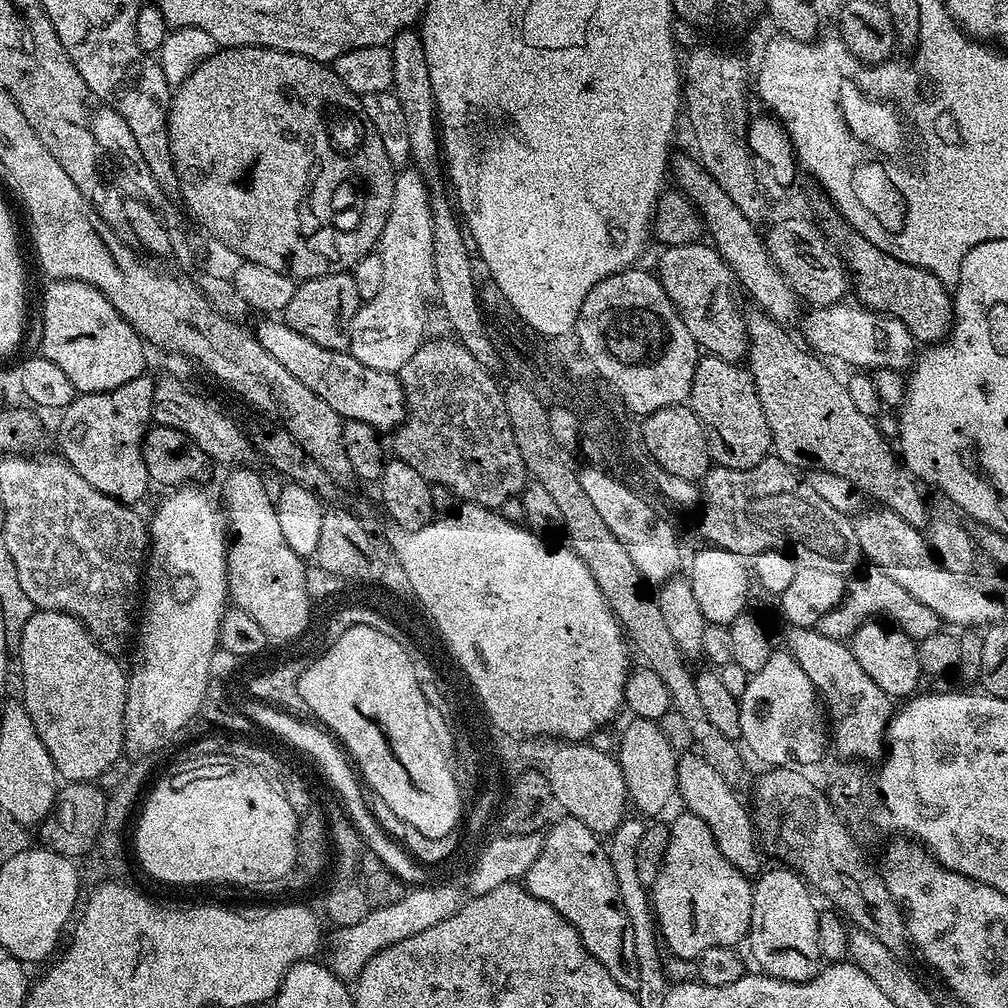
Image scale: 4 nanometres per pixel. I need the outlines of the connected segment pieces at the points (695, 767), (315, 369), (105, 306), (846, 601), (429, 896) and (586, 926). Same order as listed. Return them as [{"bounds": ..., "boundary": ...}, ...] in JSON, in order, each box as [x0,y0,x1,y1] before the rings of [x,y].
[{"bounds":[676,754,762,878],"boundary":[[[692,754],[681,755],[676,765],[676,790],[679,799],[684,799],[683,807],[687,811],[693,812],[698,818],[702,818],[702,822],[706,822],[706,826],[710,826],[710,834],[714,834],[714,842],[718,842],[718,850],[722,850],[726,860],[733,864],[741,874],[749,878],[759,877],[762,865],[760,865],[760,852],[756,849],[756,832],[752,829],[751,814],[744,810],[744,804],[740,801],[742,799],[737,791],[732,789],[726,779],[710,766],[710,762],[700,754],[688,755]]]},{"bounds":[254,319,408,434],"boundary":[[[283,319],[257,320],[260,321],[257,322],[256,328],[254,327],[254,335],[256,341],[266,350],[266,354],[270,354],[270,358],[275,358],[284,369],[290,370],[290,374],[294,374],[294,378],[298,378],[302,386],[310,386],[310,390],[314,390],[314,394],[318,394],[322,402],[326,402],[326,406],[330,406],[330,410],[334,410],[344,420],[366,422],[371,428],[384,434],[391,433],[404,423],[404,417],[408,414],[408,404],[404,401],[404,391],[397,373],[362,366],[362,362],[358,362],[358,358],[354,358],[349,351],[339,352],[318,346],[318,342],[310,342],[310,338],[302,338],[302,334],[298,334],[298,330],[294,330]]]},{"bounds":[42,280,145,393],"boundary":[[[52,280],[44,292],[42,355],[59,366],[77,393],[114,390],[145,375],[145,341],[94,286],[77,280]]]},{"bounds":[814,571,941,642],"boundary":[[[877,571],[875,575],[876,577],[868,576],[865,580],[856,580],[853,584],[851,581],[839,606],[833,612],[827,612],[822,618],[818,618],[818,622],[814,625],[816,629],[826,634],[826,638],[847,641],[863,624],[869,623],[870,618],[887,618],[911,640],[917,642],[922,638],[930,638],[930,634],[941,631],[941,618],[934,610],[930,610],[930,606],[918,602],[918,598],[914,598],[910,590],[898,586],[898,582],[894,582],[894,578],[890,578],[885,572]]]},{"bounds":[330,886,464,982],"boundary":[[[418,886],[407,891],[403,898],[391,906],[374,908],[366,918],[354,926],[339,928],[334,932],[330,961],[331,972],[345,982],[355,981],[365,968],[365,962],[386,946],[396,945],[404,938],[413,937],[430,926],[452,917],[464,903],[464,897],[456,886]]]},{"bounds":[522,819,638,992],"boundary":[[[557,819],[547,829],[542,854],[538,854],[534,866],[530,866],[528,873],[522,877],[522,883],[531,896],[554,906],[562,918],[574,925],[586,950],[590,950],[590,954],[598,958],[602,966],[606,966],[610,978],[614,978],[618,986],[635,992],[638,962],[635,958],[634,934],[623,909],[618,882],[605,845],[600,845],[601,837],[582,822],[563,819]]]}]

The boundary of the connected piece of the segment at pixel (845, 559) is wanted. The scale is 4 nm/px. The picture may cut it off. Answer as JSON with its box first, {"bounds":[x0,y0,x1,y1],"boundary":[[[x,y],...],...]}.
{"bounds":[700,458,862,576],"boundary":[[[765,458],[762,462],[758,462],[758,466],[747,468],[746,470],[738,470],[737,468],[721,468],[719,466],[709,467],[708,472],[702,477],[702,501],[704,500],[704,513],[700,516],[700,532],[705,536],[709,545],[725,548],[733,552],[735,556],[741,558],[751,558],[760,552],[765,552],[771,548],[779,548],[788,553],[797,565],[805,568],[817,568],[818,570],[830,570],[830,574],[838,574],[844,576],[856,564],[856,559],[861,559],[862,553],[858,542],[856,541],[855,523],[845,513],[834,510],[834,506],[830,506],[830,502],[826,502],[826,498],[818,498],[818,494],[809,486],[807,479],[791,464],[782,462],[775,458]]]}

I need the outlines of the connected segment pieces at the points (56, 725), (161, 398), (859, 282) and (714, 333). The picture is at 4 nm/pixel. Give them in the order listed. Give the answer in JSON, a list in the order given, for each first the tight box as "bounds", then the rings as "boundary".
[{"bounds":[18,610,128,782],"boundary":[[[36,610],[33,611],[30,622],[26,622],[26,630],[22,630],[20,642],[18,645],[20,651],[20,680],[24,683],[24,697],[22,703],[30,718],[34,722],[34,730],[38,730],[38,738],[42,738],[42,746],[50,754],[54,762],[57,773],[68,782],[96,782],[106,770],[110,770],[112,764],[117,763],[121,758],[120,751],[125,751],[124,743],[124,711],[126,710],[126,698],[128,697],[128,676],[120,669],[120,664],[115,655],[101,650],[100,645],[96,643],[87,630],[84,623],[76,616],[68,612],[55,612],[54,610]]]},{"bounds":[152,380,258,466],"boundary":[[[156,380],[152,403],[152,424],[161,428],[173,428],[186,434],[196,447],[204,451],[209,461],[217,460],[227,466],[252,466],[258,460],[255,443],[227,416],[200,396],[195,396],[180,380]]]},{"bounds":[838,226,953,345],"boundary":[[[844,226],[840,232],[838,251],[845,268],[850,273],[850,284],[854,289],[855,299],[871,312],[881,312],[884,316],[893,316],[912,335],[913,341],[921,345],[939,344],[952,331],[953,297],[949,289],[918,266],[910,266],[898,258],[883,252],[874,242],[870,242],[861,232],[851,226]]]},{"bounds":[658,242,748,362],"boundary":[[[708,242],[665,247],[660,256],[658,279],[678,310],[686,330],[705,353],[740,362],[748,355],[748,321],[736,301],[738,285],[730,266]]]}]

